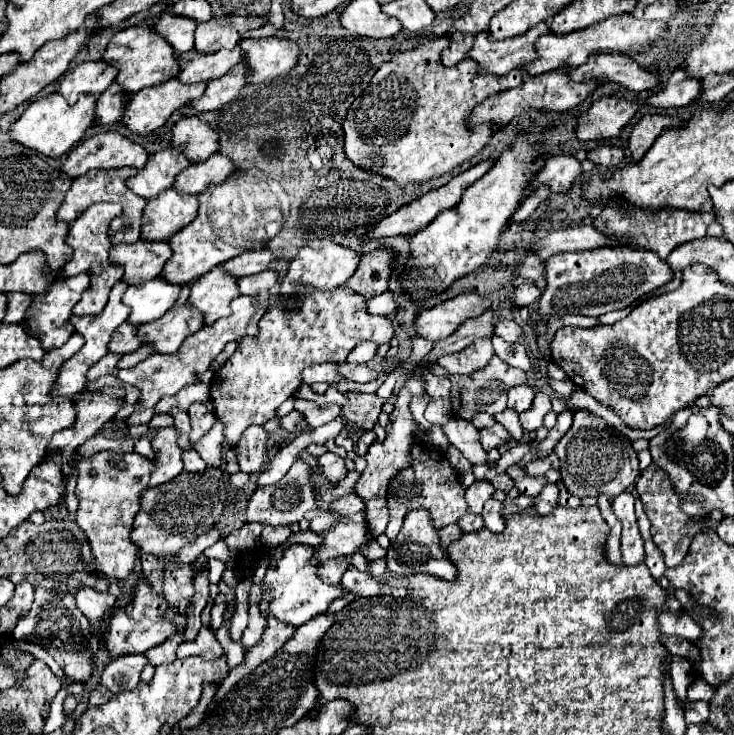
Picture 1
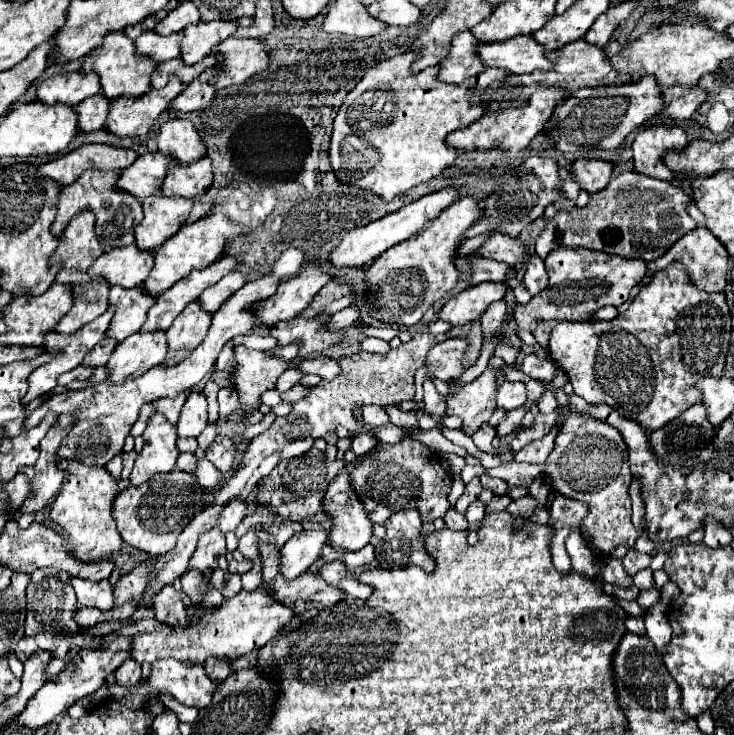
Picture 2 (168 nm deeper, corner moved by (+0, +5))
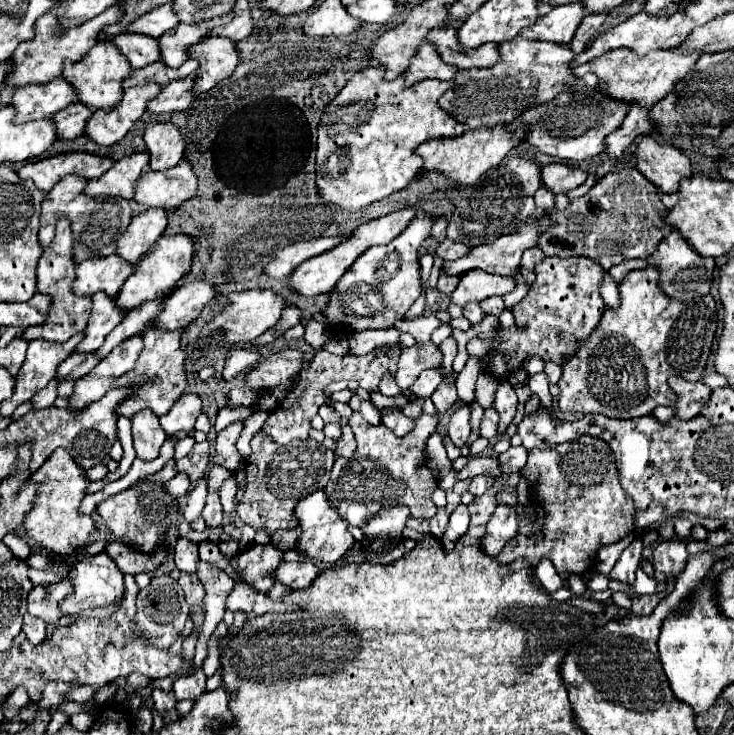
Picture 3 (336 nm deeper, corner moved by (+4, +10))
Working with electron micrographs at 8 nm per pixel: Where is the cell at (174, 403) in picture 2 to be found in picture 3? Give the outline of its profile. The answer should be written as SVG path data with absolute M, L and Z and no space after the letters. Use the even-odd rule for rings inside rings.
M151 328L149 332L143 334L143 342L145 348L139 354L139 360L135 364L135 368L127 374L123 374L115 386L133 386L137 384L139 390L127 398L121 406L119 406L119 416L133 416L143 408L151 408L157 416L163 416L171 410L171 406L175 404L175 400L185 392L187 386L187 376L185 376L185 356L187 356L187 346L183 346L181 342L183 336L183 328L175 330L175 332L159 332L159 328Z

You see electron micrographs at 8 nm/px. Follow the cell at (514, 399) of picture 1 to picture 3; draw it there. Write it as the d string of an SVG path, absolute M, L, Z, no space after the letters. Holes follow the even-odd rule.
M501 382L501 384L499 384L493 408L501 414L499 434L503 434L505 428L511 424L511 420L513 420L513 416L515 416L515 408L517 408L517 396L515 396L515 390L513 390L513 386L511 386L509 382Z

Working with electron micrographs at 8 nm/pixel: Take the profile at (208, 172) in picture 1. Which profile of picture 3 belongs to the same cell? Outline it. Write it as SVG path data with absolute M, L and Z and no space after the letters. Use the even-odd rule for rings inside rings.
M181 160L165 172L149 170L135 184L135 200L145 208L177 208L197 192L197 176L191 162Z

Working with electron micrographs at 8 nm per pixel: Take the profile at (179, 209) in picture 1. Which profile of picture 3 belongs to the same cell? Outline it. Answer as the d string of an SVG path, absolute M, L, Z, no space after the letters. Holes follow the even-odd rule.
M149 208L133 216L127 232L117 242L117 254L131 264L139 262L139 258L145 256L149 248L165 232L169 216L171 216L171 210L167 208Z

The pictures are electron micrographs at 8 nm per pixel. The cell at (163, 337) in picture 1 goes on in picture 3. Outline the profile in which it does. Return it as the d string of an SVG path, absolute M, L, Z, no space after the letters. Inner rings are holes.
M139 334L123 340L123 344L113 348L87 376L75 382L75 392L69 396L69 406L73 410L79 410L91 402L97 402L121 374L129 372L135 366L141 350L143 340Z

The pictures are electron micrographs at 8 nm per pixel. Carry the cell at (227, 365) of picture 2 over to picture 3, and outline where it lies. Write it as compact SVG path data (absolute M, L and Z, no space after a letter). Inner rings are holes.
M231 346L227 350L227 360L223 368L223 380L235 378L239 372L251 368L261 360L261 350L257 346Z

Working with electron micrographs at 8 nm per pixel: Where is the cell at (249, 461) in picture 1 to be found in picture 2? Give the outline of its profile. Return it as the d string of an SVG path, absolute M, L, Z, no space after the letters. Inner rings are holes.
M217 435L205 451L205 459L209 459L221 473L229 473L233 471L233 463L237 461L237 443Z

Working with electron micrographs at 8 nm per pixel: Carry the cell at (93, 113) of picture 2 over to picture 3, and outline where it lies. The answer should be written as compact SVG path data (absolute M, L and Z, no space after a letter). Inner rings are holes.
M75 102L53 116L57 124L57 134L63 140L73 140L81 136L89 118L91 118L89 108L83 108L83 104L75 104Z

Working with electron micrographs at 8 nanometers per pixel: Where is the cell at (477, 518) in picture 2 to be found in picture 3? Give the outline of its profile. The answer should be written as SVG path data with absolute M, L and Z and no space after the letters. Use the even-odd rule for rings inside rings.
M459 504L459 506L455 508L455 512L451 514L451 518L449 518L449 528L445 530L445 534L443 534L443 538L441 538L441 540L443 540L443 546L447 548L447 552L453 550L455 544L465 536L467 528L469 528L469 522L471 522L471 514L469 514L467 506L465 506L465 504Z

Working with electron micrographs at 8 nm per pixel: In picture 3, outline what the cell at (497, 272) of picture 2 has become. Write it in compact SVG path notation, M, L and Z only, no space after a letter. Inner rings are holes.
M443 274L443 276L439 276L437 288L441 292L445 292L445 294L451 294L457 288L457 284L459 284L459 276L447 276L447 274Z

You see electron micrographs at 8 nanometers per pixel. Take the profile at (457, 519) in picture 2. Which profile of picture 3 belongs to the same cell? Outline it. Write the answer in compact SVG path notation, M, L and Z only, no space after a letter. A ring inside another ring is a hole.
M439 508L437 514L431 518L431 530L429 532L435 532L435 536L441 538L443 532L447 530L447 520L449 520L449 514L445 512L445 508Z

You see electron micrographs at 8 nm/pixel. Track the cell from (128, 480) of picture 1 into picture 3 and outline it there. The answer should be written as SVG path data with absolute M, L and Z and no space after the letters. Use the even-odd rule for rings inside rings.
M55 450L45 460L45 464L35 474L31 474L31 480L39 482L41 488L39 488L35 506L27 514L23 526L27 534L35 540L35 544L61 556L71 554L73 550L85 546L89 542L89 536L97 530L95 520L79 512L79 504L85 498L87 488L91 484L91 480L85 476L85 470L79 468L79 464L75 464L75 460L67 456L67 452Z

